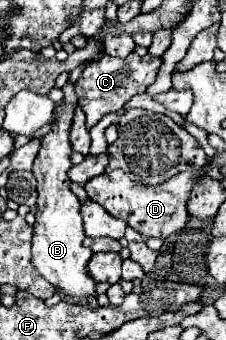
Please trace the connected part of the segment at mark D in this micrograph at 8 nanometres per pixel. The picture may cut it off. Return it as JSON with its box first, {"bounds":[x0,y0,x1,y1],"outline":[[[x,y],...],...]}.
{"bounds":[86,166,208,238],"outline":[[[206,166],[200,170],[200,174],[186,170],[186,172],[180,172],[178,176],[162,182],[160,186],[144,186],[140,182],[134,182],[126,172],[112,170],[112,172],[104,172],[92,180],[88,180],[86,192],[90,194],[90,198],[94,202],[104,206],[106,212],[110,212],[114,218],[128,222],[142,236],[168,238],[170,234],[176,234],[184,228],[184,224],[188,220],[186,204],[188,204],[190,192],[192,192],[194,184],[198,184],[198,180],[204,176],[208,176]]]}

